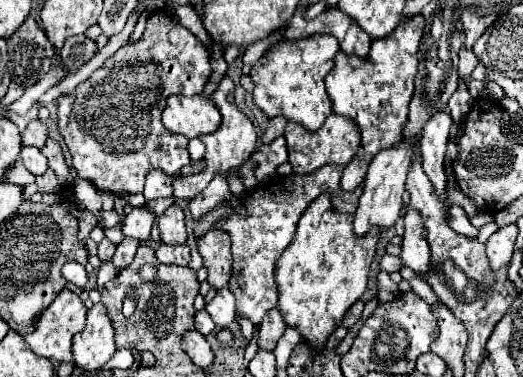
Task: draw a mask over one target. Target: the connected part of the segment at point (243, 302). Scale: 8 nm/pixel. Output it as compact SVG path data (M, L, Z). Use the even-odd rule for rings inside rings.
M324 165L308 175L296 175L290 179L274 179L274 181L262 183L244 201L238 201L232 197L226 179L218 175L210 181L210 185L198 197L194 197L188 203L188 209L194 219L198 219L200 215L204 215L206 211L210 211L222 201L230 201L236 207L236 211L230 217L226 217L224 221L218 221L214 227L228 231L232 237L234 273L230 277L228 287L232 289L236 297L238 315L244 315L254 325L260 325L262 317L272 307L276 307L276 279L274 279L276 261L284 253L284 249L292 243L294 233L296 233L296 223L300 215L304 213L304 209L312 203L312 199L316 199L320 193L328 192L332 195L332 205L336 211L340 213L356 211L364 183L356 187L352 193L348 193L340 187L340 177L342 177L342 169L338 165ZM238 207L244 207L244 209L238 213Z

